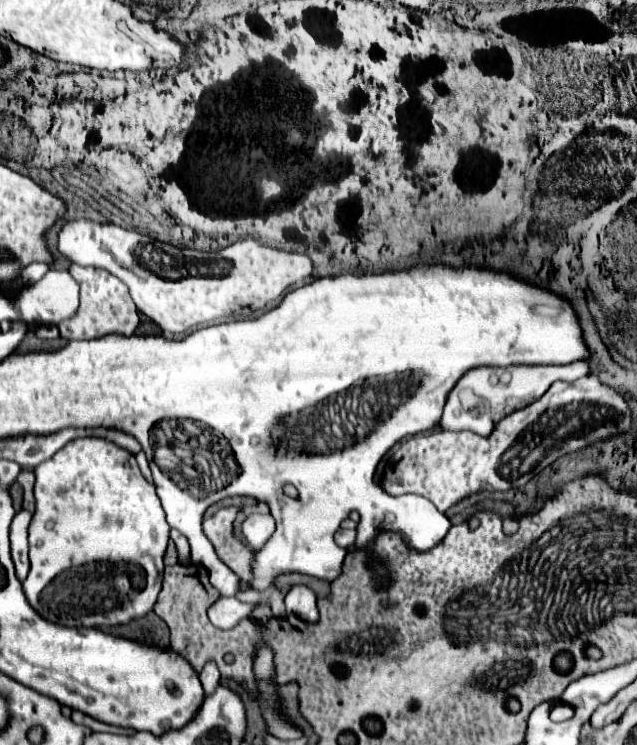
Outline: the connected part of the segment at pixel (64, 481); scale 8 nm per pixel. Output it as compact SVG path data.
M85 437L67 443L55 457L41 463L35 477L37 507L29 525L31 571L23 581L29 605L43 619L63 627L123 625L149 613L161 591L157 585L161 585L169 527L155 487L145 481L135 457L111 441Z

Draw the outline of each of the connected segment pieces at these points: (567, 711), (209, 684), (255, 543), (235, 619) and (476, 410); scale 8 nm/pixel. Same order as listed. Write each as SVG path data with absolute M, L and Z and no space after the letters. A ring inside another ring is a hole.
M557 703L553 707L553 711L551 711L551 719L553 721L565 721L565 719L571 719L571 715L573 715L571 707L569 705L563 705L563 703Z
M209 661L209 663L203 667L203 671L201 671L201 675L199 675L199 681L201 681L201 685L203 685L205 697L209 697L209 695L217 689L217 685L219 685L219 669L215 667L215 663Z
M251 513L243 521L243 535L245 535L249 547L255 551L259 551L267 543L267 539L273 535L273 531L275 531L275 521L269 513L265 513L265 515Z
M221 597L215 605L209 607L209 619L219 629L233 629L243 617L249 617L253 611L253 603L241 603L235 597Z
M575 361L567 365L511 365L471 369L449 393L439 425L445 431L473 431L487 437L503 417L537 401L551 387L551 383L575 381L585 375L589 375L589 365L585 361Z

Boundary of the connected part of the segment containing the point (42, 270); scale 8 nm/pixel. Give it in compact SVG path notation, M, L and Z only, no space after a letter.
M31 263L31 265L27 265L21 271L21 279L27 285L27 283L33 283L33 281L39 281L47 271L49 271L49 265L47 263Z

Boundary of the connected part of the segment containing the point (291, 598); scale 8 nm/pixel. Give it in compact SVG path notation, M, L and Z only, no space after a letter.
M293 587L287 595L285 595L285 609L287 613L293 613L305 621L317 621L319 613L317 613L317 597L309 587Z

